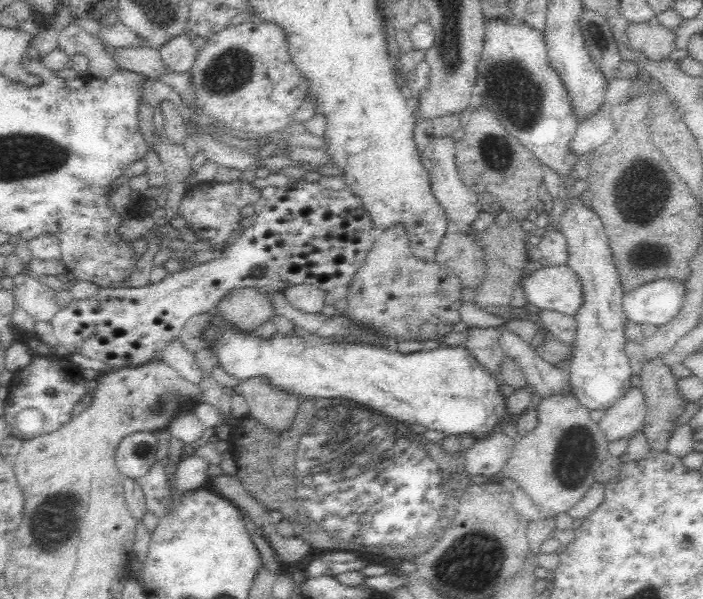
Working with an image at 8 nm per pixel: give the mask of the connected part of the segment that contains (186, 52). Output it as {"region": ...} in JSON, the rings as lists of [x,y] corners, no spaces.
{"region":[[[187,32],[174,36],[159,48],[164,64],[174,72],[190,71],[195,63],[198,51],[193,38]]]}

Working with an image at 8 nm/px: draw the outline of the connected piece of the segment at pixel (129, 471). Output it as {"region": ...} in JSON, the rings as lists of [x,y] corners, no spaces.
{"region":[[[136,432],[126,436],[116,452],[116,467],[123,477],[139,480],[150,472],[158,452],[155,432]]]}

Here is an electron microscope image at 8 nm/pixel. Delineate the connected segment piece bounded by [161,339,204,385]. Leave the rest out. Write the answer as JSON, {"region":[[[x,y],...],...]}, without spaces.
{"region":[[[178,339],[170,341],[164,349],[161,360],[174,368],[182,378],[199,385],[204,373],[197,367],[194,361],[194,353],[184,349],[184,345]]]}

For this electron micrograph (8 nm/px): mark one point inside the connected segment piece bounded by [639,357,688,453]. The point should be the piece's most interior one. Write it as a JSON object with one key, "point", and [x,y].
{"point":[663,404]}

